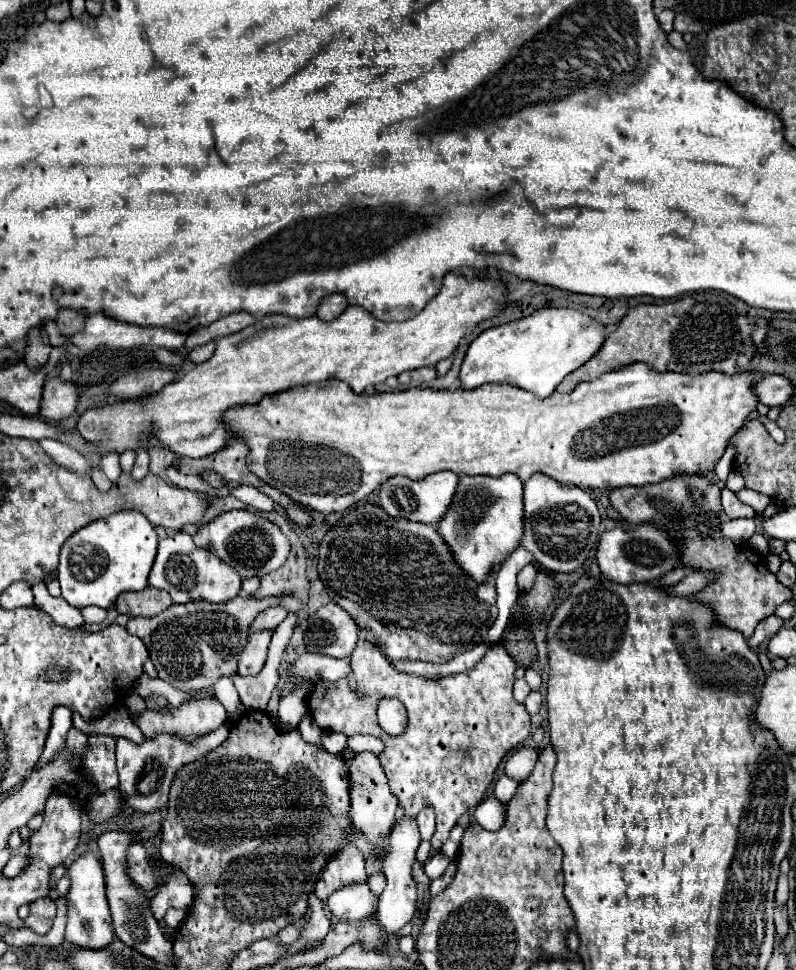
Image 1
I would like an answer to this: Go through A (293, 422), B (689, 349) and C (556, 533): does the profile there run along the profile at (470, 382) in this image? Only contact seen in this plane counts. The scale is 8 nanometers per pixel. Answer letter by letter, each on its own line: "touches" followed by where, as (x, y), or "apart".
A: touches (510, 384)
B: touches (582, 363)
C: apart

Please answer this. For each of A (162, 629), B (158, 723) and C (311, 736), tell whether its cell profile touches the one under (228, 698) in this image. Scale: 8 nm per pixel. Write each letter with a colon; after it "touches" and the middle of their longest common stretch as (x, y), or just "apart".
A: touches (220, 678)
B: touches (222, 705)
C: apart

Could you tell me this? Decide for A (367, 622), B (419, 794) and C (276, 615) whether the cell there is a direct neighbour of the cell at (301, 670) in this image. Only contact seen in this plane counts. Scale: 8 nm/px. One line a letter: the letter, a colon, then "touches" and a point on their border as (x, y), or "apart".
A: apart
B: touches (334, 681)
C: apart

